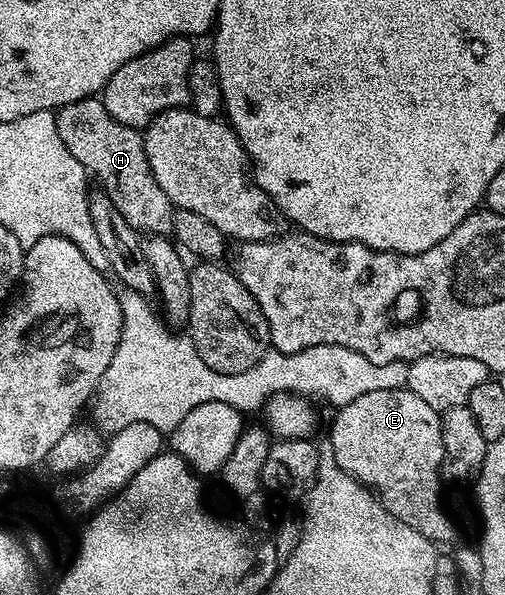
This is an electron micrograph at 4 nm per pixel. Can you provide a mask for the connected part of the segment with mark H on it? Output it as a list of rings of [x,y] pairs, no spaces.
[[[101,97],[81,98],[72,104],[61,107],[57,111],[60,140],[64,140],[64,148],[80,160],[87,175],[98,177],[101,189],[112,200],[116,212],[128,220],[133,230],[143,235],[169,235],[174,229],[175,207],[164,196],[164,188],[156,184],[156,176],[152,176],[152,168],[148,164],[148,156],[144,148],[144,137],[135,127],[120,124],[120,120],[112,120],[108,116],[108,108],[104,108]]]

